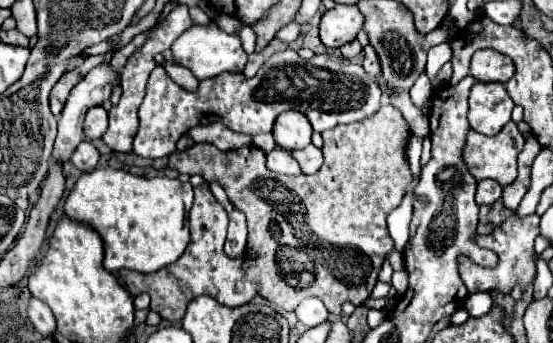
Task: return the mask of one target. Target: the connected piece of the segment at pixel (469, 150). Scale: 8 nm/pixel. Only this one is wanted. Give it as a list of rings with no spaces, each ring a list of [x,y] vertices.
[[[510,121],[494,137],[470,131],[464,149],[464,161],[476,179],[494,179],[506,187],[518,177],[516,157],[522,147],[524,137]]]

